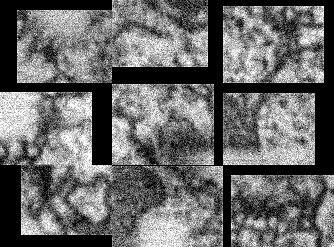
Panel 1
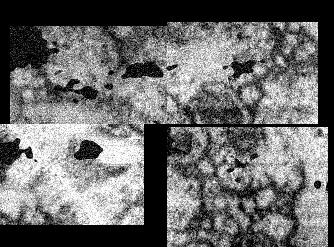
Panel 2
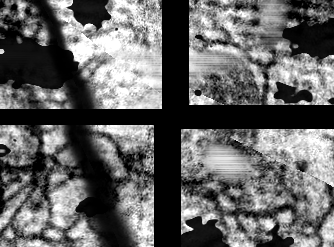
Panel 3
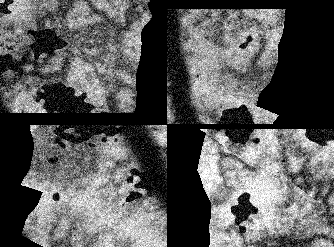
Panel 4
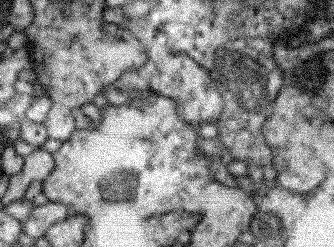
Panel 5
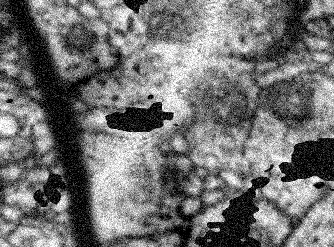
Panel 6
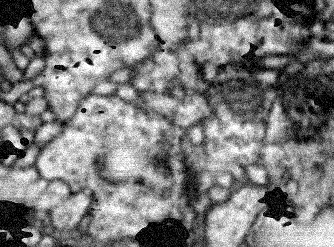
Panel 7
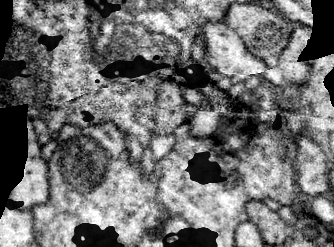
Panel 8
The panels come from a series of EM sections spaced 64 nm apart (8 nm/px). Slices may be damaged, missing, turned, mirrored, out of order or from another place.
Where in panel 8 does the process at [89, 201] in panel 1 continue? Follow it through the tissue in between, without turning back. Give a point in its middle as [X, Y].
[274, 229]

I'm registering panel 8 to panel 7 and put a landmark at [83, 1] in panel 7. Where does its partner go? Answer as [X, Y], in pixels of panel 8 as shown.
[59, 198]

